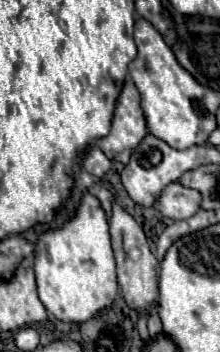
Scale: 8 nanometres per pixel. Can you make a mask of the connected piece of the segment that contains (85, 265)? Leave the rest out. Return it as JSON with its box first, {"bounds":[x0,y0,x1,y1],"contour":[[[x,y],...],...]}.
{"bounds":[35,194,119,324],"contour":[[[91,194],[83,196],[83,204],[71,222],[67,222],[61,230],[45,232],[39,238],[35,256],[39,298],[47,312],[61,322],[85,324],[111,308],[119,296],[115,270],[117,266],[109,240],[109,224],[99,200]]]}

